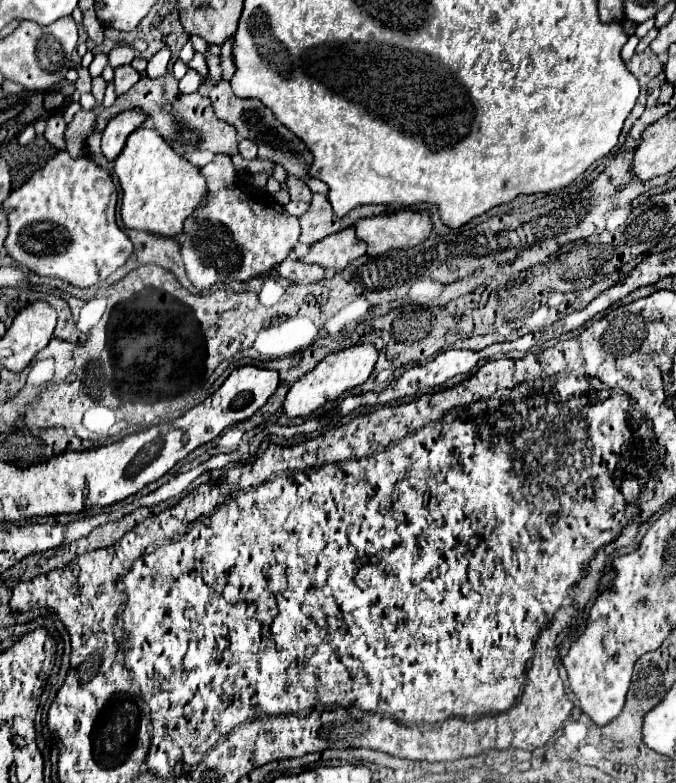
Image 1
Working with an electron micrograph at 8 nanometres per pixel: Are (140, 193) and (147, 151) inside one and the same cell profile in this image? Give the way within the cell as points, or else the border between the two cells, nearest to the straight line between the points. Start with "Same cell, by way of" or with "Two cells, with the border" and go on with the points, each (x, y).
Same cell, by way of (145, 173)

